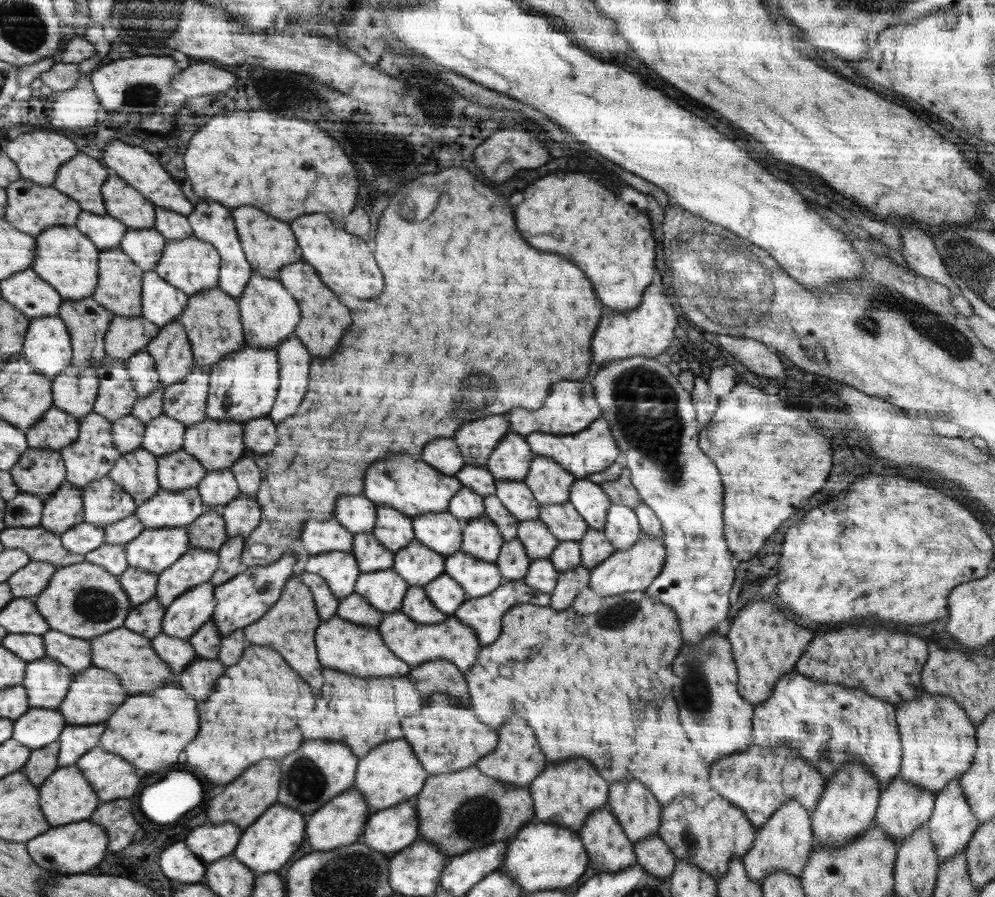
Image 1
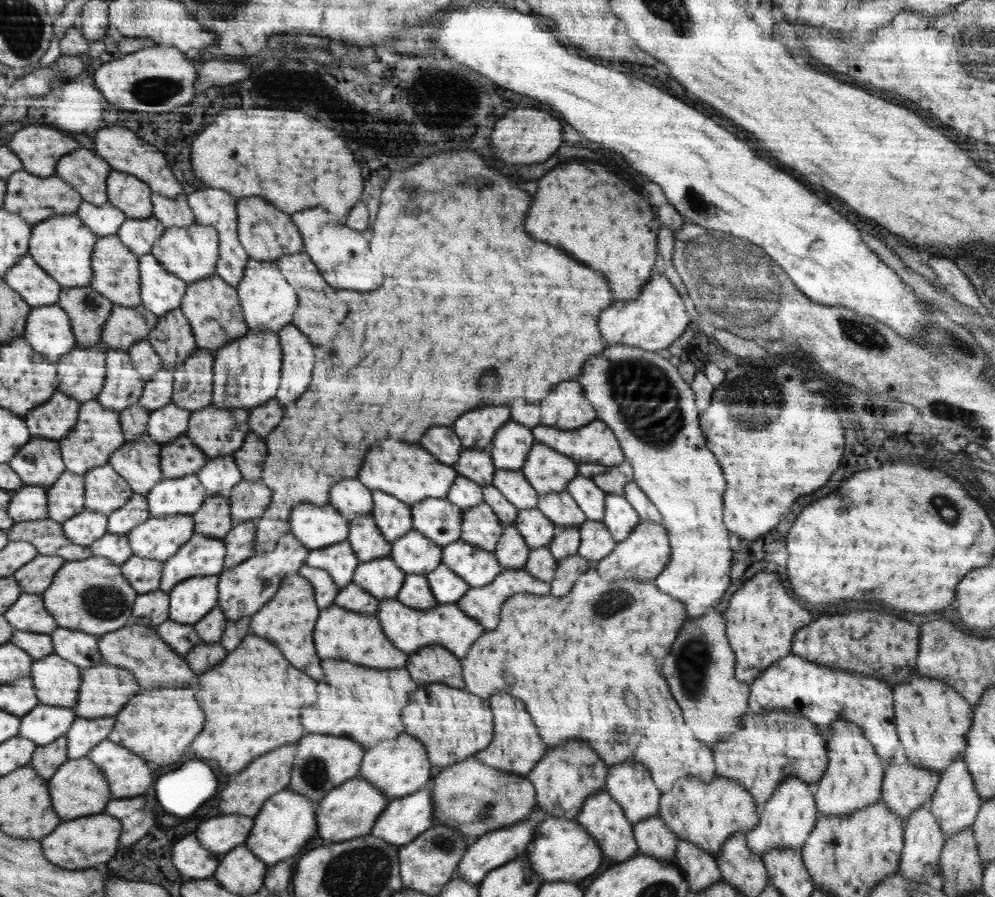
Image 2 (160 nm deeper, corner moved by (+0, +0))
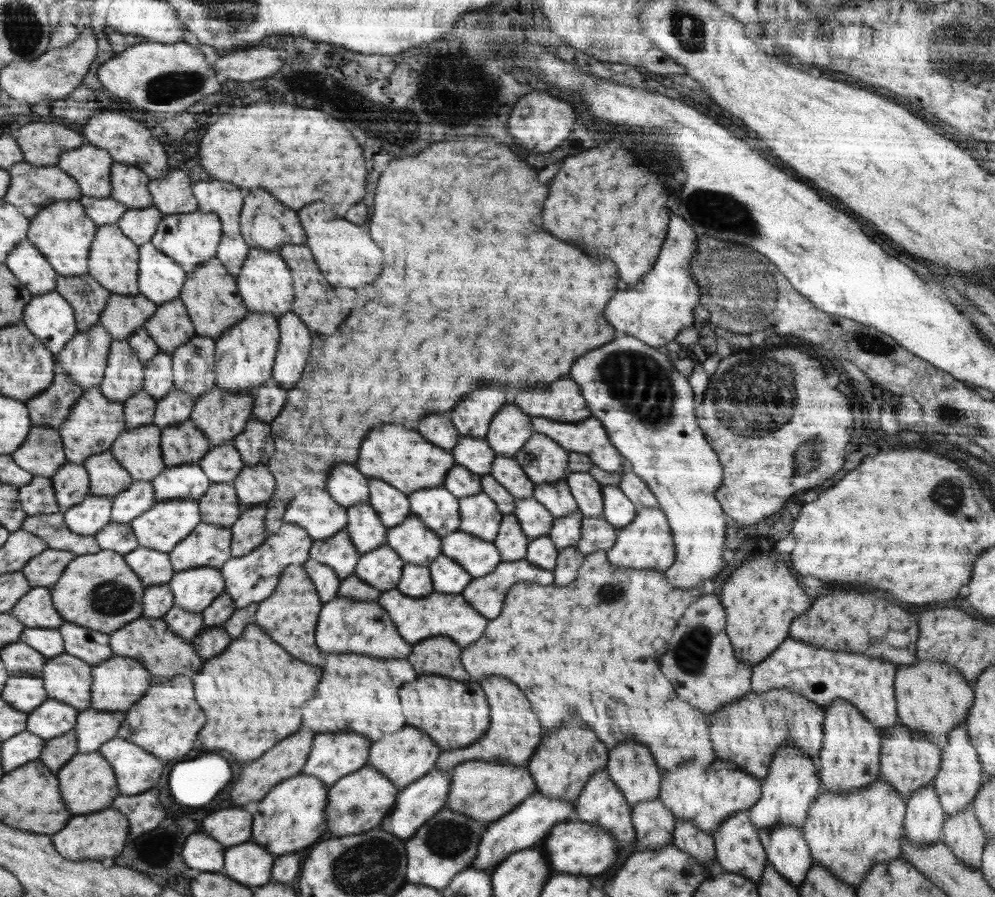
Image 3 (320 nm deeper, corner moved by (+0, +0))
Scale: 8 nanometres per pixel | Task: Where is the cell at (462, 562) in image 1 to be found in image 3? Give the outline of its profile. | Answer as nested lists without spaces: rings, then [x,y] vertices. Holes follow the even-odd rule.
[[[456,530],[442,538],[443,555],[454,559],[472,578],[486,577],[502,564],[493,542]]]

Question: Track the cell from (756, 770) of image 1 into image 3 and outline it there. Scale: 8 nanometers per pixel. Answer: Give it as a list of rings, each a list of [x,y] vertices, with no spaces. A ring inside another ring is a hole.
[[[778,689],[744,694],[736,702],[726,704],[706,716],[710,722],[710,738],[716,750],[715,756],[733,762],[760,782],[766,778],[772,757],[780,746],[784,746],[784,742],[792,742],[810,758],[819,756],[824,738],[824,717],[825,709],[818,704],[800,698],[800,694],[790,690]]]

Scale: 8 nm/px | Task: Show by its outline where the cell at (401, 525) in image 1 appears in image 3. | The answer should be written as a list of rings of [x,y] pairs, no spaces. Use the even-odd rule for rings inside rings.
[[[372,478],[371,505],[375,507],[388,529],[402,524],[412,514],[409,495],[390,483],[374,478]]]

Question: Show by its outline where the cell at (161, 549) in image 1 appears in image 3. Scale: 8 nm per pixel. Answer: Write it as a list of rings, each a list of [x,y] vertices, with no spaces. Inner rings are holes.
[[[183,498],[156,502],[146,513],[140,514],[134,521],[129,522],[129,525],[140,547],[169,553],[178,542],[184,540],[196,528],[197,524],[200,524],[200,521],[201,514],[198,501]]]

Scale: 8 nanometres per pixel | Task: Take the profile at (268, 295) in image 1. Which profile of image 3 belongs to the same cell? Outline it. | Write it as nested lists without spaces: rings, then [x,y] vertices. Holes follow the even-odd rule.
[[[250,248],[242,272],[236,277],[240,294],[252,313],[273,314],[276,318],[291,312],[294,300],[293,278],[277,251]]]

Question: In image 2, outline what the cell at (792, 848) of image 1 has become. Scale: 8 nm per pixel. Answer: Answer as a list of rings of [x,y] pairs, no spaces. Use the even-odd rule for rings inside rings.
[[[783,778],[783,781],[774,789],[772,796],[759,810],[760,816],[756,826],[745,834],[751,853],[762,857],[767,850],[776,847],[801,850],[820,817],[813,793],[813,786],[801,778]]]

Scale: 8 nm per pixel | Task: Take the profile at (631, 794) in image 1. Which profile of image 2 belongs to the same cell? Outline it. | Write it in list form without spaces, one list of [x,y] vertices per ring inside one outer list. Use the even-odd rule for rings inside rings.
[[[628,759],[608,768],[605,789],[631,822],[659,814],[661,792],[656,788],[647,766]]]

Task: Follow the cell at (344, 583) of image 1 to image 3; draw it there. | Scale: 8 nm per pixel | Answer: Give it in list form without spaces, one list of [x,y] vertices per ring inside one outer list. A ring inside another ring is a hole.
[[[347,527],[342,528],[330,538],[314,540],[310,550],[310,560],[317,560],[333,568],[340,580],[344,580],[355,572],[359,558],[360,553],[356,550]]]

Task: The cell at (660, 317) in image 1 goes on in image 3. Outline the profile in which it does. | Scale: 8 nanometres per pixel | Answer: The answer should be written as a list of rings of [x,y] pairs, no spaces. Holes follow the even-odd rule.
[[[670,216],[666,242],[654,268],[632,288],[618,292],[606,306],[604,316],[616,328],[616,334],[630,335],[657,348],[672,342],[684,328],[693,326],[692,310],[700,303],[700,287],[691,275],[691,262],[697,251],[697,234],[680,216]]]

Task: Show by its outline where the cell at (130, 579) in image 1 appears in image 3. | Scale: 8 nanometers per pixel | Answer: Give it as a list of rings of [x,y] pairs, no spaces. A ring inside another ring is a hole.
[[[139,546],[125,558],[146,587],[168,583],[174,573],[169,553]]]

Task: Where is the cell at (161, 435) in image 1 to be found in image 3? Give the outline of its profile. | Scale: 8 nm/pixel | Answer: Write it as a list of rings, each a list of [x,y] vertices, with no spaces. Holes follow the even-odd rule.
[[[174,388],[159,398],[154,424],[163,430],[167,426],[184,422],[190,419],[194,405],[195,401],[186,391]]]

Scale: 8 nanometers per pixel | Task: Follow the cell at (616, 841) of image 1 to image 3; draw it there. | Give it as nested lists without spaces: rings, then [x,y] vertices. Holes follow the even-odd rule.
[[[606,769],[599,770],[586,784],[576,800],[575,810],[579,821],[589,822],[604,827],[612,838],[616,839],[619,848],[628,846],[635,840],[635,828],[631,821],[631,808],[626,797],[617,788],[616,783],[609,777]]]

